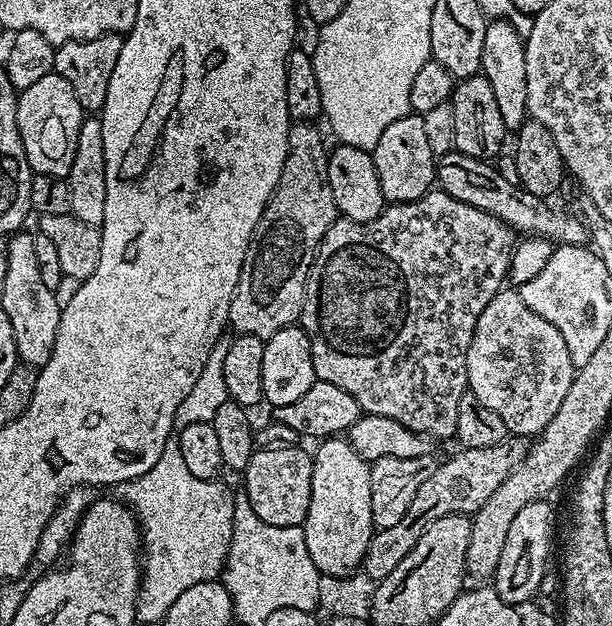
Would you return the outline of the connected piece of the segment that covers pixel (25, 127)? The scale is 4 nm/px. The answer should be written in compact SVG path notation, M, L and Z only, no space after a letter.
M53 71L18 92L16 122L20 142L24 142L24 154L37 175L69 177L83 119L84 113L80 102L76 102L76 94L72 94L72 85Z

